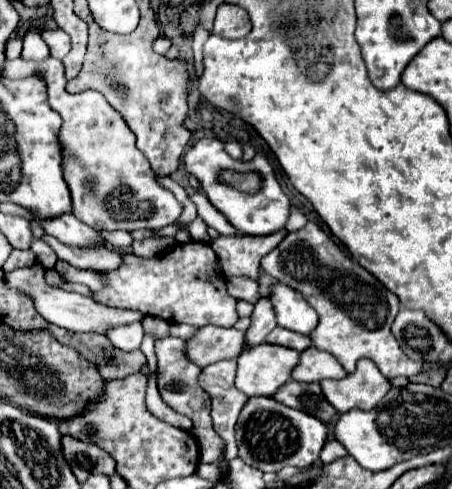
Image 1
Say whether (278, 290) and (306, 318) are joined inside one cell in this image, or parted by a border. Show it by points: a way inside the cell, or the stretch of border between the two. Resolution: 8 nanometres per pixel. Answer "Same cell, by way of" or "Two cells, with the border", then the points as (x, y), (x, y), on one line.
Same cell, by way of (293, 305)

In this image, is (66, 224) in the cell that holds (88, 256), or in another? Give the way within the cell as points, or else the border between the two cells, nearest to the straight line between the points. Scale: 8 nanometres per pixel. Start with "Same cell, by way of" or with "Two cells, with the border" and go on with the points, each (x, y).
Two cells, with the border (46, 234), (56, 237), (59, 241), (61, 241), (61, 243), (64, 243), (65, 245), (69, 246), (86, 247), (105, 245)

